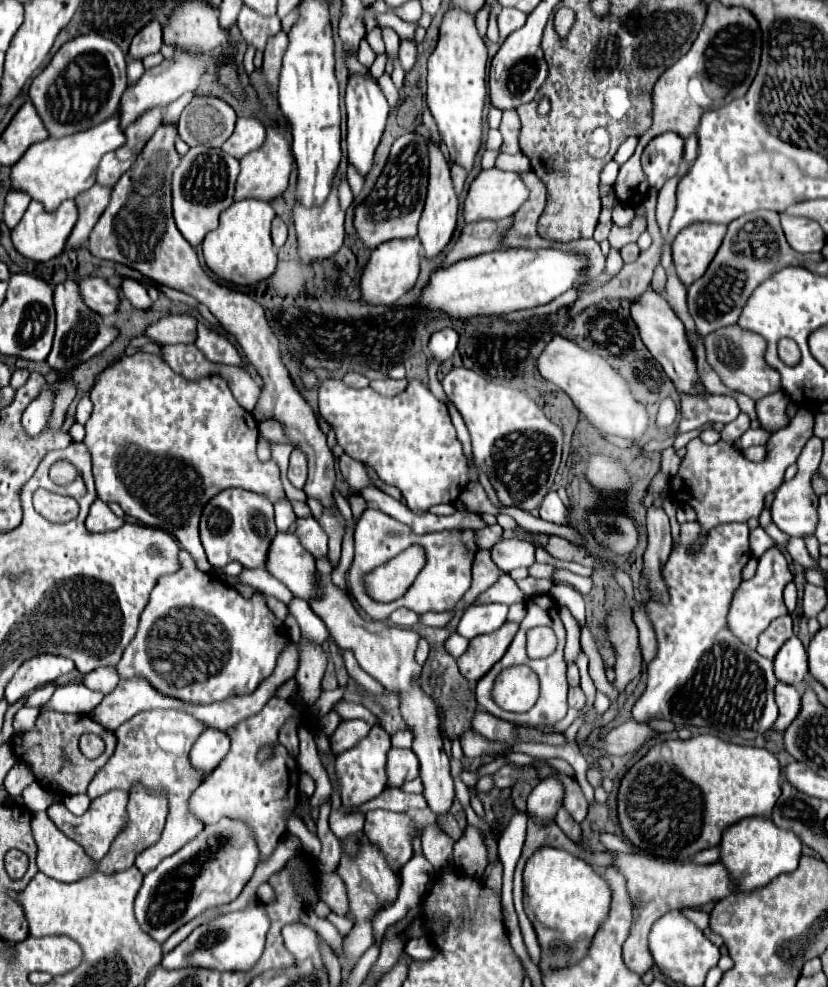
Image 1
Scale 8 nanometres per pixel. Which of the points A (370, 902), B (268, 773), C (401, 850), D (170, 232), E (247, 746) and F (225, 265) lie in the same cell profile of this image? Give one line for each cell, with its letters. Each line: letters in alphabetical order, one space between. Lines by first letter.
A
B E
C
D
F

